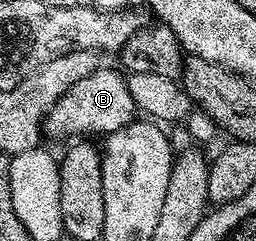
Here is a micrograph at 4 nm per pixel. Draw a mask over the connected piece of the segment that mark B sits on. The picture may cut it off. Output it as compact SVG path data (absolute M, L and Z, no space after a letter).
M101 65L89 76L75 83L47 113L43 124L44 134L48 138L50 135L53 139L70 138L69 140L74 137L93 137L89 135L104 137L134 122L138 110L131 97L129 80L120 70L117 71Z

